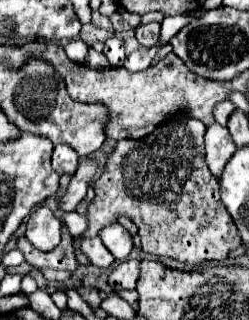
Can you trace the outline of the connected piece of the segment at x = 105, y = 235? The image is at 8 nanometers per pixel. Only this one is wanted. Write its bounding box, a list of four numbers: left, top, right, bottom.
[98,223,132,261]

